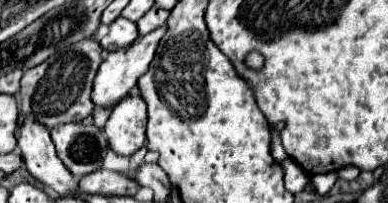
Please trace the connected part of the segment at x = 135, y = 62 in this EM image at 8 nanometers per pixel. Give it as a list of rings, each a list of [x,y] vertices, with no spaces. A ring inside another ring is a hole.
[[[161,25],[159,29],[151,31],[149,35],[143,35],[139,37],[135,43],[123,47],[123,49],[117,49],[117,51],[111,51],[107,55],[107,59],[101,63],[99,67],[99,73],[95,77],[95,83],[93,83],[93,93],[91,93],[91,99],[95,105],[99,107],[113,107],[117,105],[121,99],[125,99],[129,95],[129,91],[137,85],[137,79],[147,73],[149,69],[149,63],[153,61],[155,57],[155,51],[157,51],[157,45],[161,41],[161,37],[167,33],[167,25]]]

